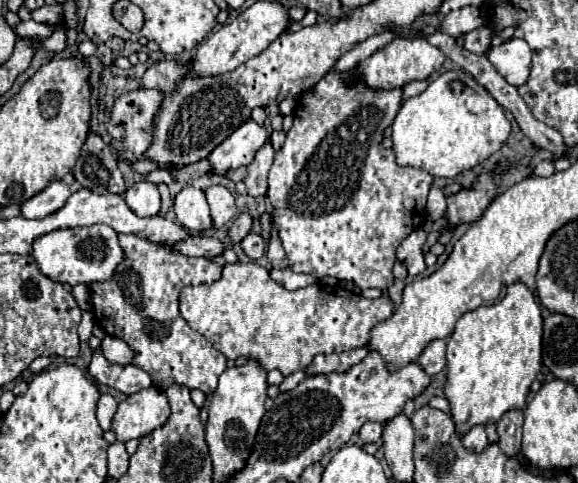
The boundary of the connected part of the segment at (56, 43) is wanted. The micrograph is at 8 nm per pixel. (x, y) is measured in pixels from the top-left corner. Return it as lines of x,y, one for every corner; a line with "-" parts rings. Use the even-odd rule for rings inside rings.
62,23
62,27
60,27
58,31
52,33
52,37
42,39
42,41
34,39
34,41
36,41
36,47
38,47
38,45
44,45
48,51
54,51
54,53
62,51
62,49
66,47
66,27
64,27
64,23

